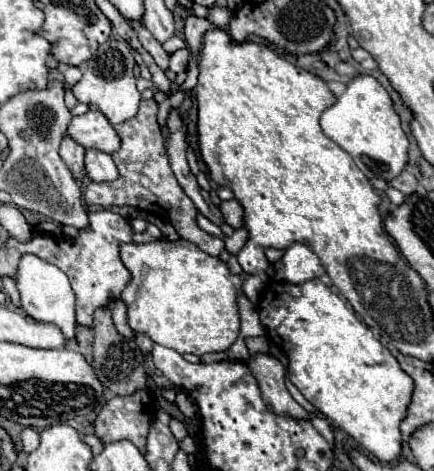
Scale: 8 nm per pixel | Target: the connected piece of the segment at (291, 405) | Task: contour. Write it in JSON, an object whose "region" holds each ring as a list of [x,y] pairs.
{"region":[[[258,354],[246,364],[258,378],[262,388],[262,398],[274,414],[294,416],[296,420],[310,420],[310,414],[286,390],[286,378],[284,378],[286,368],[280,364],[280,360],[268,354]]]}

